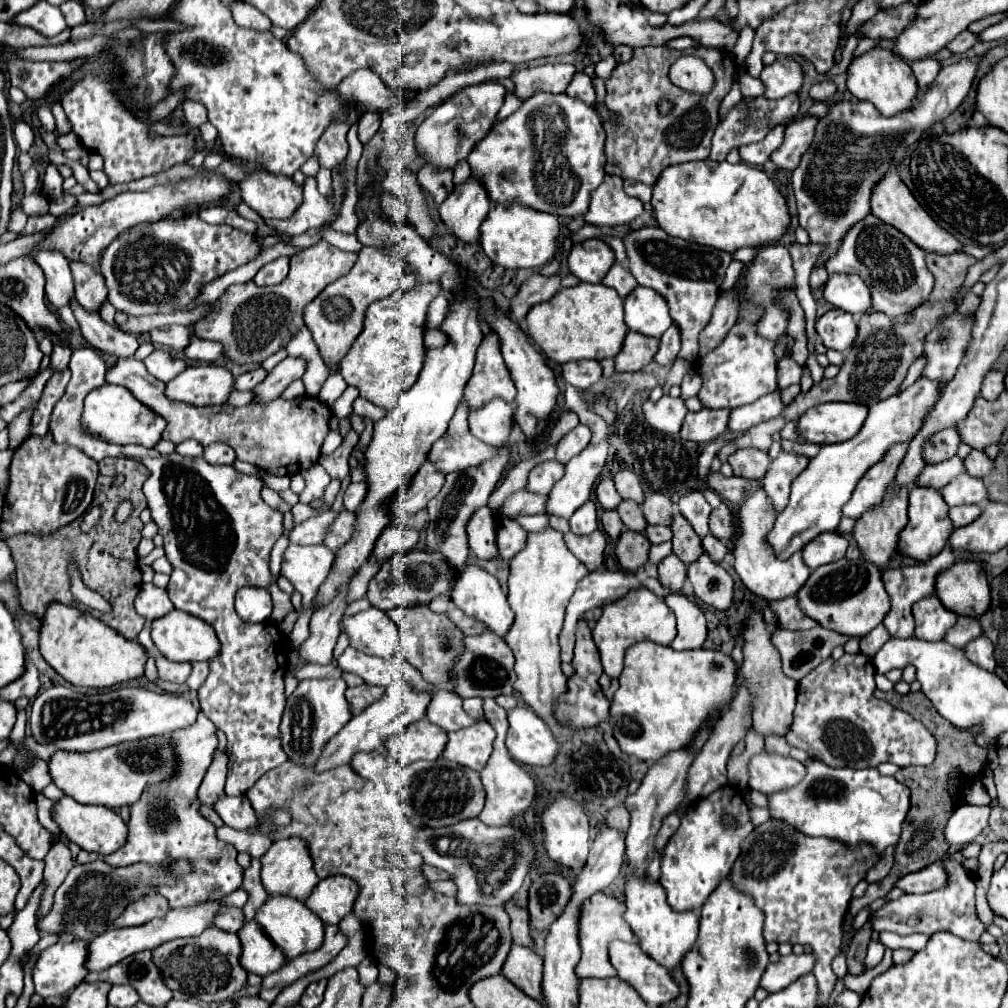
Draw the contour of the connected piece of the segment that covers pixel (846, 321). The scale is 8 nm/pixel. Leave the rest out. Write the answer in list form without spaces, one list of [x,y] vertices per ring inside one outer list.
[[[832,308],[816,320],[816,332],[826,348],[846,352],[856,338],[856,322],[852,314]]]

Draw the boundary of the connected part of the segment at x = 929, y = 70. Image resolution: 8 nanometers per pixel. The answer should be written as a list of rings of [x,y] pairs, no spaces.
[[[922,58],[912,64],[912,70],[916,74],[918,86],[924,88],[924,86],[932,84],[932,80],[936,80],[936,76],[940,72],[940,62],[936,62],[934,58]]]

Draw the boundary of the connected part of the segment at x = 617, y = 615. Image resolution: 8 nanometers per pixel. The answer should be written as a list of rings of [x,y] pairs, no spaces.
[[[638,588],[614,600],[612,604],[602,606],[602,616],[596,620],[596,626],[592,628],[592,636],[600,650],[604,672],[610,678],[618,678],[622,672],[622,660],[626,648],[630,648],[634,642],[640,642],[644,638],[658,644],[670,644],[676,638],[676,618],[674,612],[664,602],[664,598],[650,592],[648,588]]]

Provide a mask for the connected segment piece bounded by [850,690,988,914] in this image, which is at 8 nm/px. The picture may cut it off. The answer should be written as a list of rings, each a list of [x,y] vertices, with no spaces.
[[[876,690],[876,696],[880,700],[886,700],[890,702],[892,706],[908,712],[912,718],[920,720],[936,738],[938,742],[938,754],[936,754],[936,760],[932,766],[910,766],[910,768],[900,768],[894,778],[900,780],[902,784],[906,784],[910,788],[910,812],[904,820],[904,828],[902,828],[902,836],[900,836],[900,842],[896,846],[896,862],[890,870],[890,874],[880,880],[878,884],[870,884],[866,894],[858,900],[852,902],[850,906],[850,914],[856,914],[860,908],[864,908],[866,904],[872,904],[876,898],[882,898],[886,896],[896,880],[900,880],[900,876],[906,876],[910,872],[918,872],[922,868],[926,868],[928,864],[932,862],[938,862],[946,856],[946,850],[948,850],[948,844],[944,840],[944,828],[946,828],[946,822],[948,818],[952,816],[952,812],[956,810],[956,800],[954,796],[948,792],[952,780],[952,770],[958,768],[960,770],[960,778],[962,780],[968,780],[968,778],[978,778],[986,766],[988,766],[988,748],[980,748],[972,736],[968,736],[968,732],[960,732],[960,728],[954,728],[952,724],[948,724],[948,720],[944,720],[934,708],[932,708],[932,702],[924,696],[924,692],[910,692],[906,696],[898,694],[898,692],[882,692],[882,690]]]

